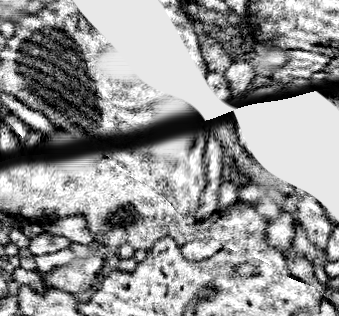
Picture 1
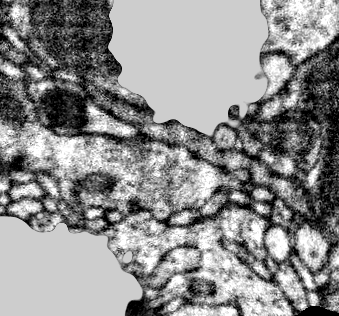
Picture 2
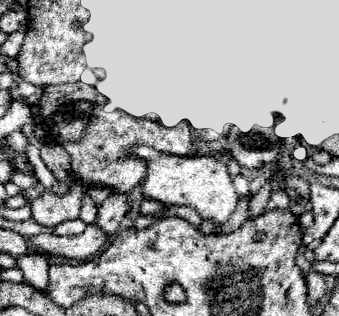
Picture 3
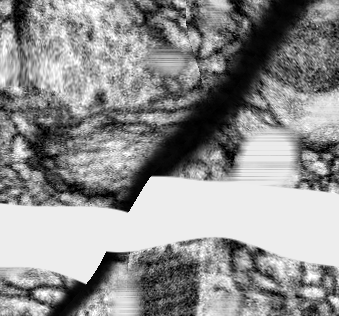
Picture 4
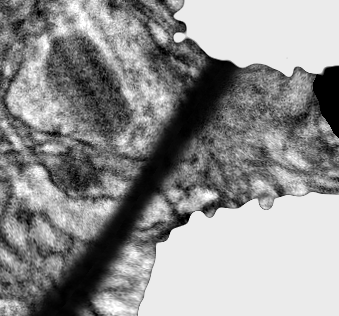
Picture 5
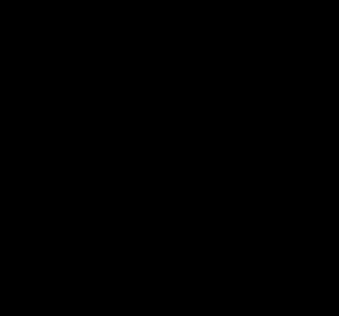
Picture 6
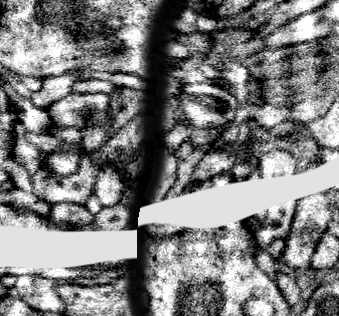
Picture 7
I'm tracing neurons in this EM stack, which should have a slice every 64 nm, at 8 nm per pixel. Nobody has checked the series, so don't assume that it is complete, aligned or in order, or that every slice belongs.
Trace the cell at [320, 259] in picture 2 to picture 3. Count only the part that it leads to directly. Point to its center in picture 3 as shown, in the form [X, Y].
[328, 201]

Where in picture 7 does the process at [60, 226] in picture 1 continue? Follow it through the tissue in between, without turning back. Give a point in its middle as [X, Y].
[108, 192]

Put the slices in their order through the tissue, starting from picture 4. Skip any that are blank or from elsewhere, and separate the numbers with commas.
4, 3, 7, 5, 1, 2

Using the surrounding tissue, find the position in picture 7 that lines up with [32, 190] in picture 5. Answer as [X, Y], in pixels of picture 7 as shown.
[39, 139]

